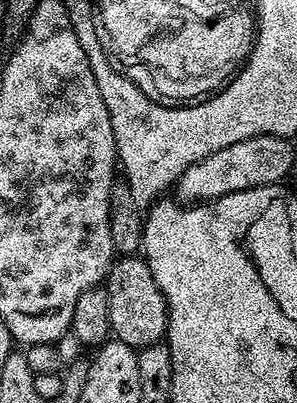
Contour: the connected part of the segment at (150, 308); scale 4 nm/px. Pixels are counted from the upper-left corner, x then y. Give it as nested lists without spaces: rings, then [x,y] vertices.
[[[117,257],[103,284],[111,308],[111,332],[121,343],[140,349],[162,342],[169,330],[169,306],[155,285],[149,264],[141,257]]]

